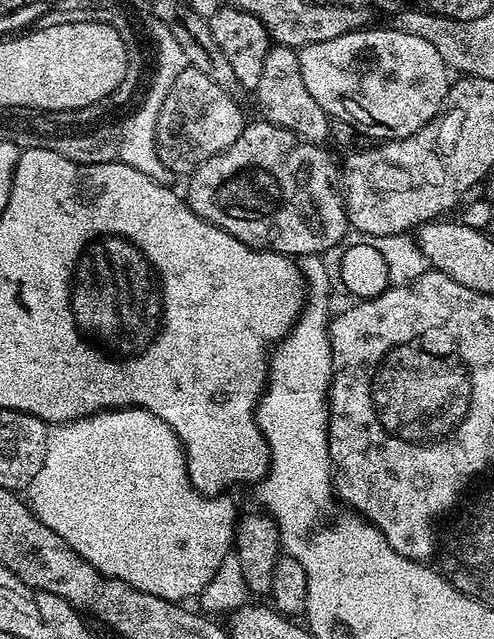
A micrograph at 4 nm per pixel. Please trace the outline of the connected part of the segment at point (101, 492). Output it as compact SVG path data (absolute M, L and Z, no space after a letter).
M117 407L110 411L98 411L84 419L75 419L73 423L57 423L48 432L46 441L46 457L42 461L42 469L38 469L38 477L26 489L26 499L33 514L40 519L42 525L54 529L66 545L78 552L85 561L94 565L94 569L109 579L121 579L138 591L145 591L154 597L171 599L173 601L188 601L188 598L199 596L211 578L214 577L223 559L230 554L234 547L238 510L232 504L231 494L201 495L194 490L188 480L188 463L184 459L184 447L179 437L162 421L141 407Z

